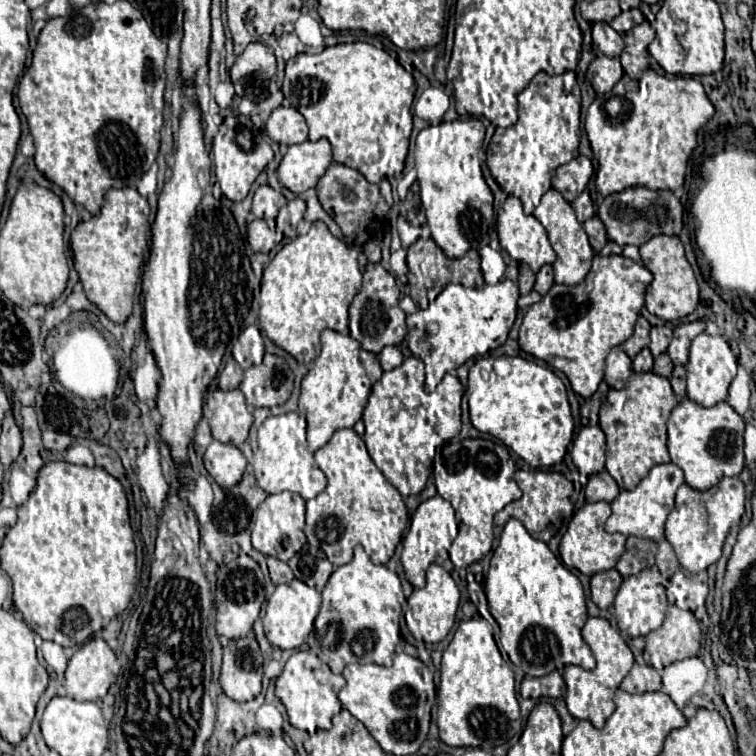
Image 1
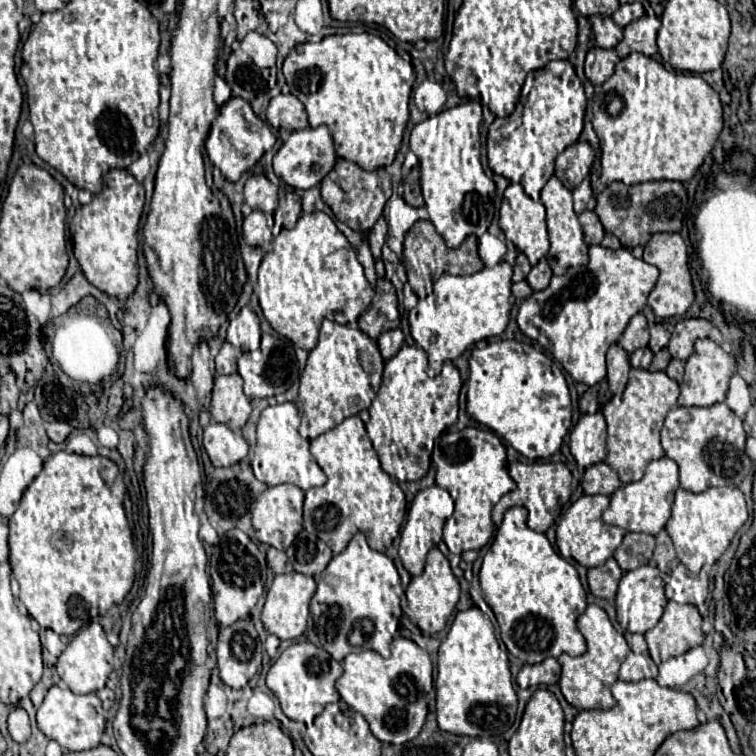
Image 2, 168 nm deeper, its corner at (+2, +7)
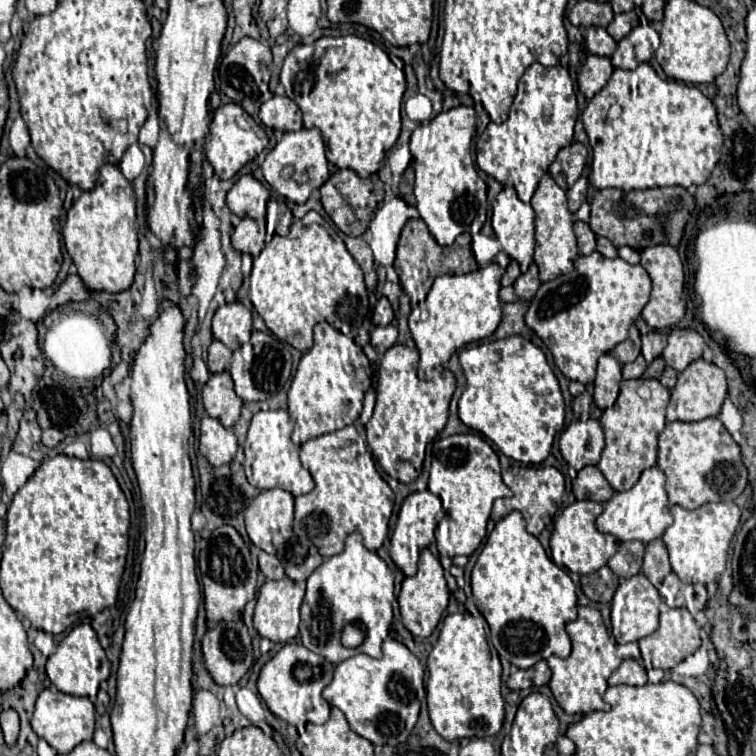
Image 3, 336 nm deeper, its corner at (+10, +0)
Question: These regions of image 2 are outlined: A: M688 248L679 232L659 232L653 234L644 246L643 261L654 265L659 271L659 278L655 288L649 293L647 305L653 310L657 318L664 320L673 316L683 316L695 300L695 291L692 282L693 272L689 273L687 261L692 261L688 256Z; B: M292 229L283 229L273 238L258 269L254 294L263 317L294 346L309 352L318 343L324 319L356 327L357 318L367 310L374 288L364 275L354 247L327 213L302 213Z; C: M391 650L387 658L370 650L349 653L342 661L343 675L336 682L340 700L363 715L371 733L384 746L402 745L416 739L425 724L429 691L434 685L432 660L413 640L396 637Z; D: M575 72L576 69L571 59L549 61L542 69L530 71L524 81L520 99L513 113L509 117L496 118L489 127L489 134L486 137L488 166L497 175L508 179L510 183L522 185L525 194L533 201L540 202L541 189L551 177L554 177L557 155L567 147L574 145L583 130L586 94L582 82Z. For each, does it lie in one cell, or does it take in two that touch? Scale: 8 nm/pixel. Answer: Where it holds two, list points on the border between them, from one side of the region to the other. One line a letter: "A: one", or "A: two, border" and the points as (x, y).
A: one
B: one
C: one
D: one

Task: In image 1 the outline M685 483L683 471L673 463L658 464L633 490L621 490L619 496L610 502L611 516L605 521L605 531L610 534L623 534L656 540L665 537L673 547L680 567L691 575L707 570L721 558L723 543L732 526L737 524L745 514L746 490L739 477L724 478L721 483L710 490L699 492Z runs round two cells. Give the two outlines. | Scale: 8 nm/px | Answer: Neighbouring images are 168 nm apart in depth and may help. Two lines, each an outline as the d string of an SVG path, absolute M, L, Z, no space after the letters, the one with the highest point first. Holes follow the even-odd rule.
M673 463L658 464L633 490L621 490L619 496L610 502L611 516L605 521L605 531L656 540L664 537L664 528L669 513L675 507L677 489L685 483L683 471Z
M739 477L724 478L710 490L699 492L681 485L675 495L675 507L664 528L664 537L670 542L678 558L680 567L691 575L707 570L721 558L723 543L732 526L745 514L746 490Z

